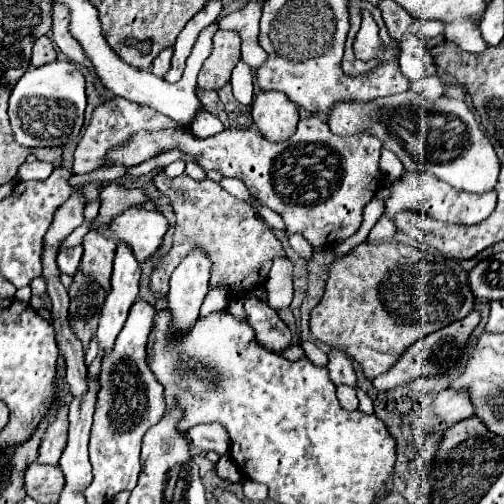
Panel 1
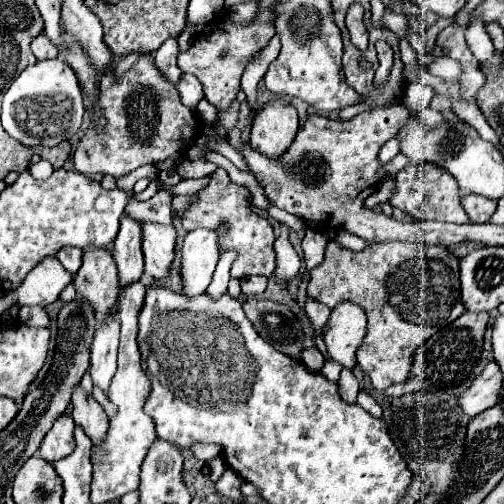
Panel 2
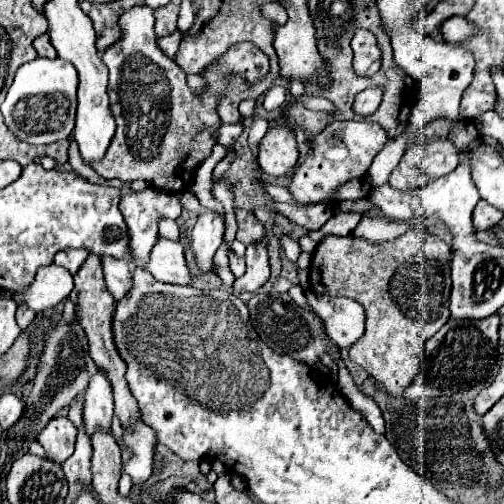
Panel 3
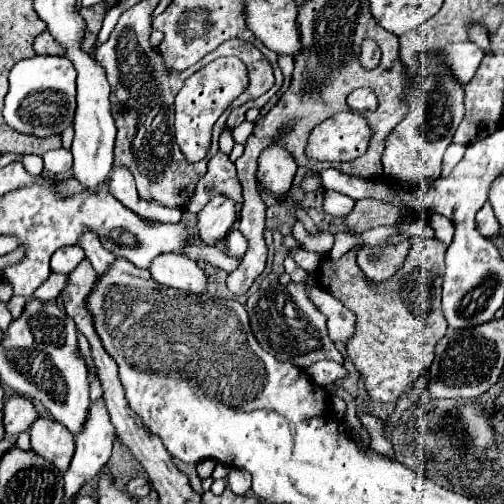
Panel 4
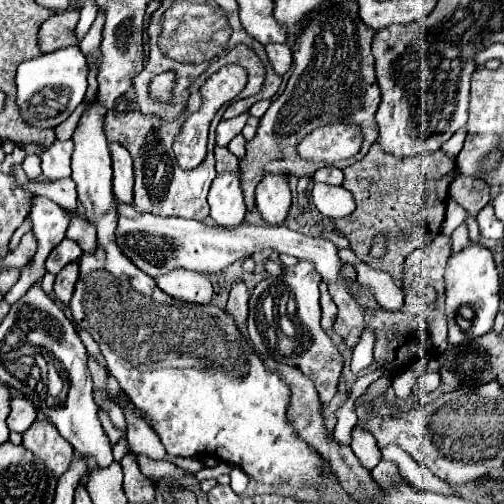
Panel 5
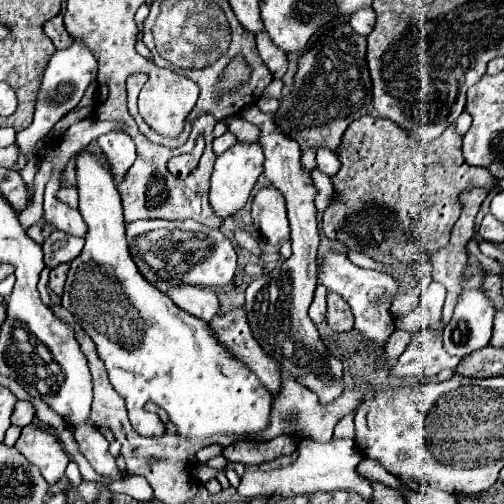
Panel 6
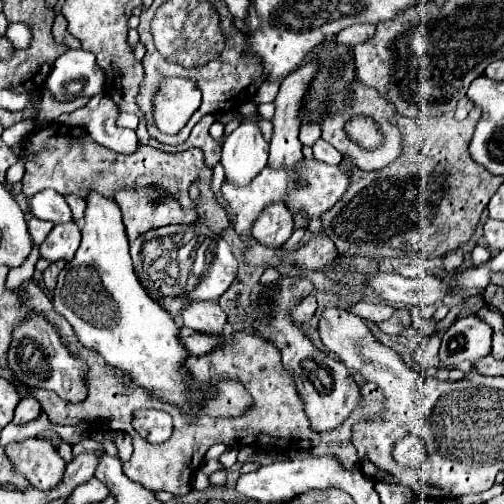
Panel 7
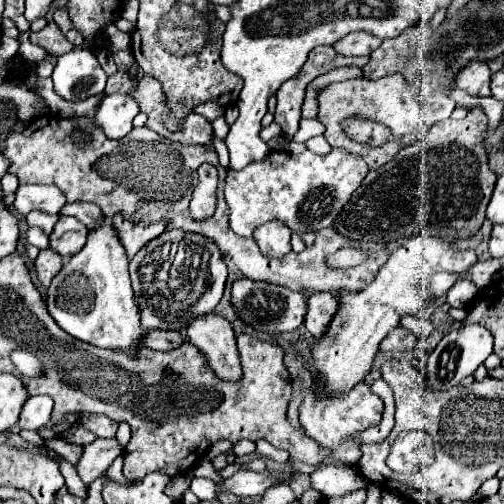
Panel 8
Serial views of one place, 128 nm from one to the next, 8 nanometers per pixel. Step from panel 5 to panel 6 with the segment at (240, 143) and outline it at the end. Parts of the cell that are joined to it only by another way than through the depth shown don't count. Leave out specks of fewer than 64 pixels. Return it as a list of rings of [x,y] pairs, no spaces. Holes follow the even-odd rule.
[[[232,116],[232,118],[224,118],[222,120],[228,130],[238,138],[238,140],[244,140],[244,142],[250,142],[250,140],[258,140],[260,138],[260,128],[250,124],[248,120],[240,118],[240,116]]]

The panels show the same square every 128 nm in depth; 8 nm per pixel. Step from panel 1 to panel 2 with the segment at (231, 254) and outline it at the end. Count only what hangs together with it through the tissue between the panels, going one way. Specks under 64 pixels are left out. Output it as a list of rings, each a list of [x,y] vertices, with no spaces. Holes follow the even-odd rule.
[[[218,168],[214,174],[212,174],[212,180],[210,184],[200,190],[198,194],[198,202],[192,204],[184,218],[182,218],[182,224],[184,228],[190,232],[190,230],[196,230],[196,228],[210,228],[210,230],[216,230],[220,222],[226,222],[230,226],[230,232],[226,238],[220,238],[218,244],[220,244],[220,250],[238,250],[238,258],[234,260],[234,264],[230,269],[230,276],[236,279],[242,279],[246,276],[252,276],[252,274],[264,274],[264,276],[272,276],[274,268],[276,268],[276,252],[274,252],[274,230],[272,230],[272,224],[258,216],[250,206],[248,206],[248,198],[250,198],[250,190],[246,186],[240,186],[240,184],[234,184],[230,178],[228,178],[228,172]]]

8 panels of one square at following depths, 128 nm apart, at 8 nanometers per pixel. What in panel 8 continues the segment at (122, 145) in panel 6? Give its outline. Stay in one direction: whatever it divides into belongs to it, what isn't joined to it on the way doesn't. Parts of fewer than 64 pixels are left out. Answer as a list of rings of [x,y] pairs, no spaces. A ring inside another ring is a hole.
[[[110,94],[106,96],[96,112],[96,124],[100,124],[108,138],[120,140],[132,130],[132,120],[140,112],[132,96]]]

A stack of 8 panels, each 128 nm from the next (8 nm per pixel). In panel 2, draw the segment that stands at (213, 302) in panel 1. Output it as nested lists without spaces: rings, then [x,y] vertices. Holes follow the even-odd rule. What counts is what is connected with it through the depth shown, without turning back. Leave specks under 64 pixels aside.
[[[234,250],[220,254],[211,283],[206,290],[206,293],[214,300],[226,293],[230,280],[230,268],[237,255],[237,252]]]

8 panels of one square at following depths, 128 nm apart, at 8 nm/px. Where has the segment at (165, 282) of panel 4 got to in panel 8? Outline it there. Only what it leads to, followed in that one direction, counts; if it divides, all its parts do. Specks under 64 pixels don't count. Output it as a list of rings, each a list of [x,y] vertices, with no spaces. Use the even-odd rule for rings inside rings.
[[[208,314],[198,320],[192,320],[188,326],[188,340],[194,344],[206,358],[212,372],[218,380],[240,382],[242,366],[240,354],[236,348],[236,334],[226,318]]]

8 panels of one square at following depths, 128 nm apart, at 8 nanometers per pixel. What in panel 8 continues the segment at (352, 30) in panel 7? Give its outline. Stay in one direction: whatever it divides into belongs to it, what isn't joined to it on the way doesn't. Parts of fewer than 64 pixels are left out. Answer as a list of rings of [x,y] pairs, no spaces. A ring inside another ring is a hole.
[[[352,32],[334,44],[334,50],[342,56],[368,56],[382,40],[368,32]]]

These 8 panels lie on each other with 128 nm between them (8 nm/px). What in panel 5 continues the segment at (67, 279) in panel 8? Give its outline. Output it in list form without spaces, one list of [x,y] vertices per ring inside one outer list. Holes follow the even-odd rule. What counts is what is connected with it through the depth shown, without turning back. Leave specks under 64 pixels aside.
[[[94,102],[82,116],[76,132],[74,132],[74,154],[72,154],[72,180],[76,182],[78,186],[78,200],[80,204],[84,206],[84,214],[88,218],[88,222],[92,222],[96,226],[96,232],[98,236],[104,236],[104,246],[98,242],[96,250],[94,252],[84,252],[78,260],[80,264],[80,276],[76,280],[76,288],[74,288],[74,294],[72,294],[72,300],[68,304],[70,312],[72,312],[72,318],[86,330],[92,334],[92,338],[98,342],[100,346],[100,352],[106,360],[106,368],[108,372],[118,380],[120,388],[128,394],[128,398],[134,402],[134,406],[138,406],[140,410],[146,412],[146,416],[152,420],[152,428],[154,432],[158,434],[158,438],[162,440],[164,448],[168,454],[172,456],[216,456],[218,460],[224,460],[224,462],[230,462],[234,466],[240,466],[248,476],[260,480],[260,482],[266,482],[266,484],[272,484],[272,482],[288,482],[292,486],[302,486],[302,484],[314,484],[314,486],[320,486],[324,488],[328,478],[322,474],[322,460],[318,458],[318,454],[314,450],[310,450],[310,446],[300,440],[296,436],[296,432],[286,424],[286,406],[288,406],[288,386],[278,378],[278,374],[274,372],[268,372],[260,360],[258,354],[252,352],[252,348],[248,346],[248,342],[244,340],[244,336],[238,332],[238,328],[234,326],[232,318],[226,314],[226,310],[222,308],[216,308],[212,304],[208,306],[196,306],[196,304],[188,304],[188,302],[180,302],[180,300],[174,300],[170,298],[166,292],[162,292],[158,288],[158,284],[154,282],[154,278],[150,278],[148,274],[140,272],[126,256],[124,252],[120,252],[120,246],[116,244],[116,212],[118,212],[118,202],[114,198],[114,192],[112,192],[112,160],[110,160],[110,150],[108,150],[108,140],[102,132],[102,118],[104,118],[104,108],[100,108],[98,102]]]

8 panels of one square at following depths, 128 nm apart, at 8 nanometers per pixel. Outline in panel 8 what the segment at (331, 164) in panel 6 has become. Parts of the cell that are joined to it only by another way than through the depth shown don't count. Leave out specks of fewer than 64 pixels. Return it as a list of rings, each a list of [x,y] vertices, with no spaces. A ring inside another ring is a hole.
[[[314,136],[306,142],[306,148],[312,150],[314,154],[328,154],[328,150],[332,150],[332,146],[326,142],[324,136]]]

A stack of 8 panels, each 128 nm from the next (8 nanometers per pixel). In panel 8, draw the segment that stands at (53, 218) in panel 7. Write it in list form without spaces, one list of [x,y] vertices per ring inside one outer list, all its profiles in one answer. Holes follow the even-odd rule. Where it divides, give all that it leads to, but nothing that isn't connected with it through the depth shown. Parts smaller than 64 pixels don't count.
[[[18,186],[14,206],[26,216],[30,210],[44,210],[48,214],[58,214],[66,198],[56,186]]]

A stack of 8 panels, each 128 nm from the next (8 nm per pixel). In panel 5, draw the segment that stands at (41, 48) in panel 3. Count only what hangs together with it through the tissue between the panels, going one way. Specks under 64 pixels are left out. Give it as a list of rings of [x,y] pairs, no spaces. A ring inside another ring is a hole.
[[[66,10],[62,14],[52,14],[40,28],[38,40],[42,52],[54,52],[64,46],[76,44],[74,36],[74,26],[78,22],[78,12],[76,10]]]

